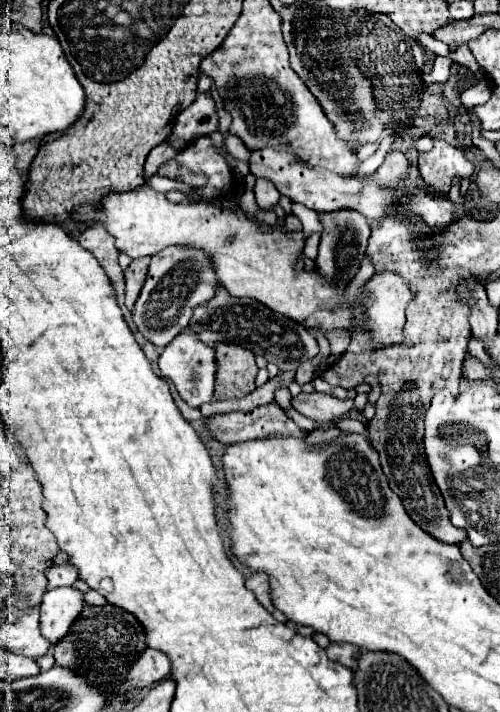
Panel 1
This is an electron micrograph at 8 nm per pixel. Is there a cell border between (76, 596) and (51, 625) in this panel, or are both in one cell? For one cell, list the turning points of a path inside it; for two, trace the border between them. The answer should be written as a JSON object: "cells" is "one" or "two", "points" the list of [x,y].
{"cells":"one","points":[[52,614],[48,624]]}

